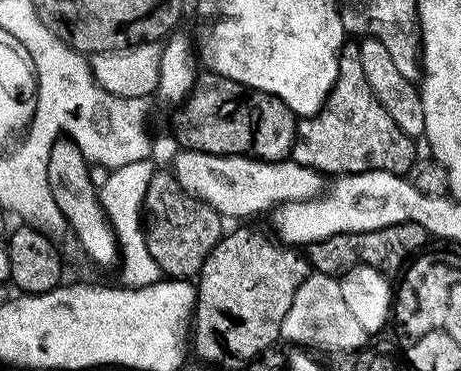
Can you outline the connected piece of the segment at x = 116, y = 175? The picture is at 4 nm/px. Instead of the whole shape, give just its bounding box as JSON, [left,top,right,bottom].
[98,159,161,288]

